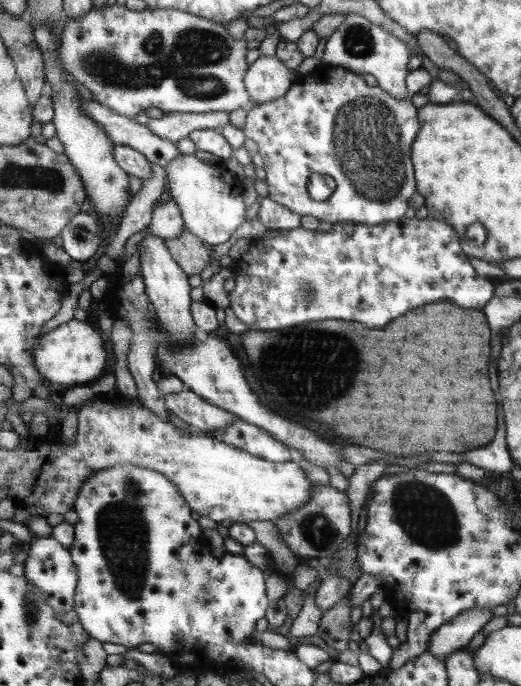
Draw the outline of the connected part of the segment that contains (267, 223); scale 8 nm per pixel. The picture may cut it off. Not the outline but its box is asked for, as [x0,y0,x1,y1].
[256,198,302,232]

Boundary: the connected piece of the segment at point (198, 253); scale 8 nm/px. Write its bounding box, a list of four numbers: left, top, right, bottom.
[164,229,210,274]

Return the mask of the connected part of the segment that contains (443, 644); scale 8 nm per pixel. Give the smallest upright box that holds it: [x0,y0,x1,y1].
[426,610,494,659]

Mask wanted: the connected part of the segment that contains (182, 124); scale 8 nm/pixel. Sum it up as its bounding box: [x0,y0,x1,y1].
[147,112,229,143]

